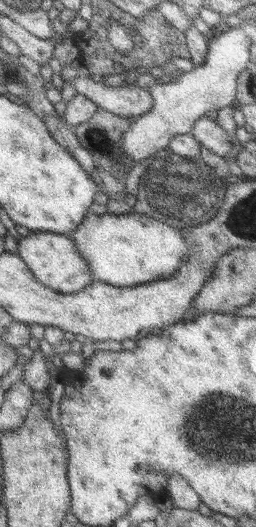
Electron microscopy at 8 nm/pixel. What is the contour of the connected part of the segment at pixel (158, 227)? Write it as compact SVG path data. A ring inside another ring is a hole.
M88 213L68 236L88 263L94 279L116 287L147 284L172 276L180 262L188 258L182 230L142 214Z

